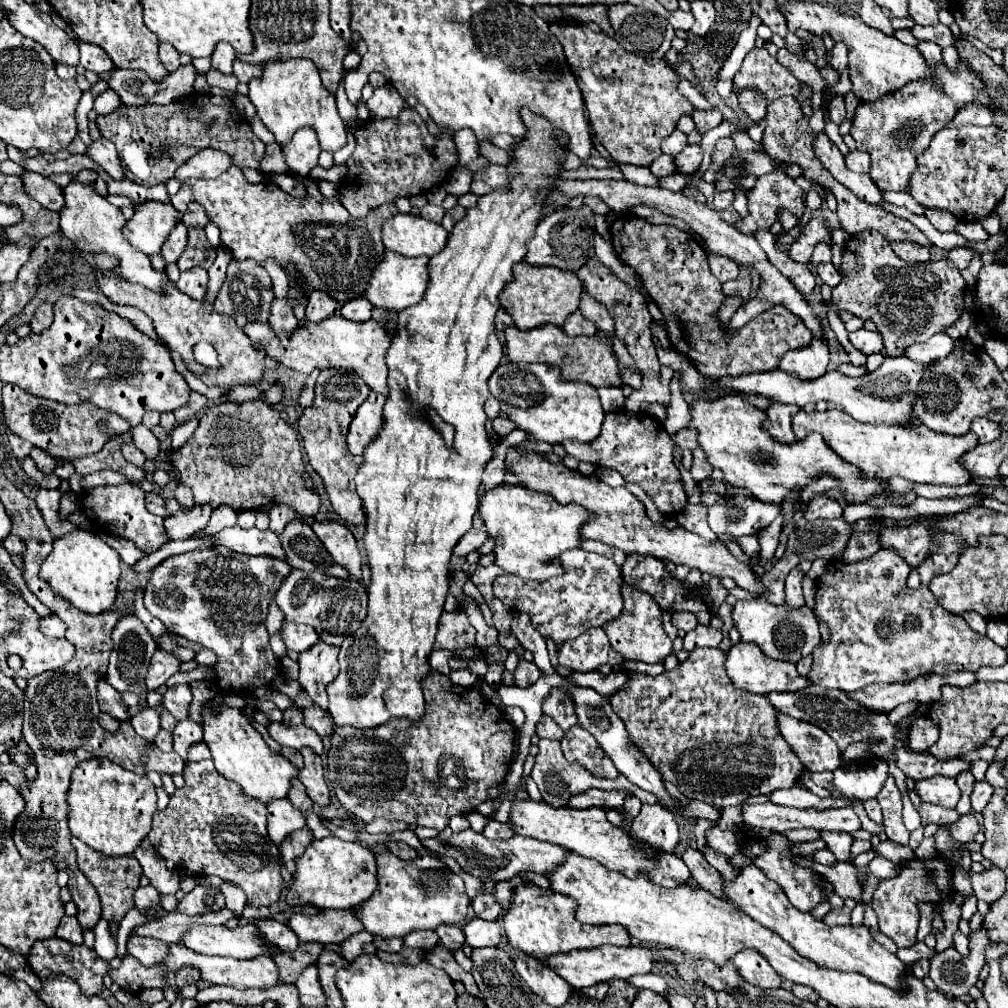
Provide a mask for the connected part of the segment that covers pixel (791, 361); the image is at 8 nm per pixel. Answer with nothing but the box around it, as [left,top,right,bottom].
[780,336,830,378]

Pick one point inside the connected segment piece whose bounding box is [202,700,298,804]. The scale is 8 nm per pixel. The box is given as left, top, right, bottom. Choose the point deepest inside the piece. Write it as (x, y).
(239, 752)

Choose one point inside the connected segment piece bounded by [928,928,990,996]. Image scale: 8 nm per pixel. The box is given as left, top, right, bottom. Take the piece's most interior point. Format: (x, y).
(957, 981)

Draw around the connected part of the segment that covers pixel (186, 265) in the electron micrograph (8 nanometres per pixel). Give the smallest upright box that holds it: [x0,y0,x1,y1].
[178,226,216,270]

